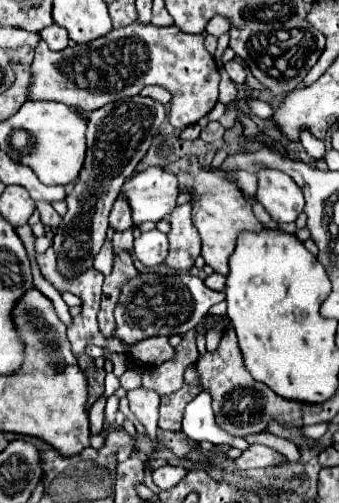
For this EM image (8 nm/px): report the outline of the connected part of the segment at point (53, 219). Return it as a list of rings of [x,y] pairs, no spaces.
[[[40,201],[40,203],[36,203],[36,209],[40,211],[40,219],[42,219],[42,223],[44,223],[44,225],[54,227],[54,229],[58,229],[58,227],[60,227],[62,217],[52,209],[52,205],[50,205],[48,201]]]

